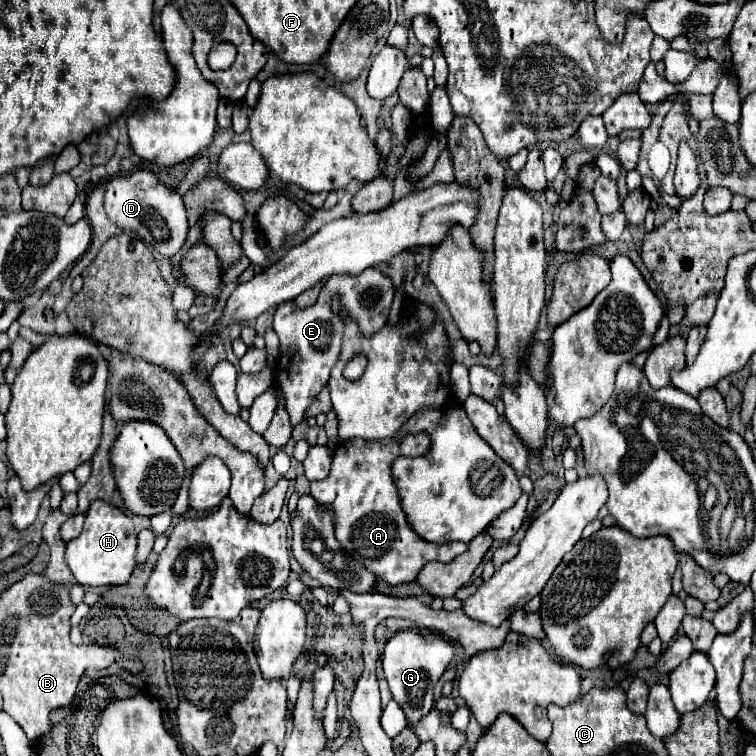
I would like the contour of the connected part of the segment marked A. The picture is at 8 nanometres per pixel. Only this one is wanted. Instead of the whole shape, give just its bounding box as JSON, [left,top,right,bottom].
[311,432,467,586]

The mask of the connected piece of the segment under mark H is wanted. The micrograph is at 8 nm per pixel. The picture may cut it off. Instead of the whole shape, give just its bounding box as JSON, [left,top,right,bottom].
[65,500,137,586]

